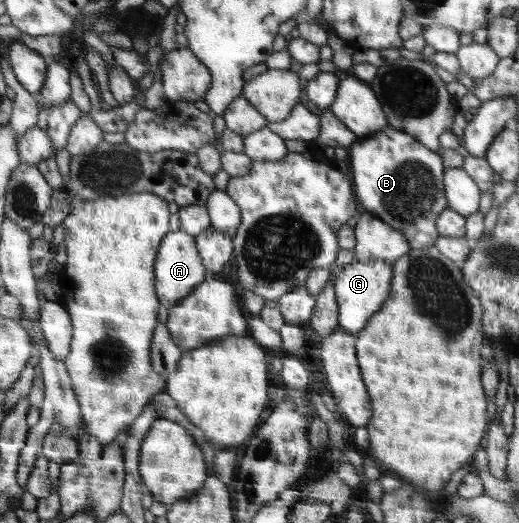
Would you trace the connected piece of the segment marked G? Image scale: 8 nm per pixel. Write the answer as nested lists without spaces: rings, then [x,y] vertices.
[[[376,260],[351,262],[338,265],[331,272],[335,294],[339,305],[339,330],[355,334],[363,330],[370,317],[380,310],[390,294],[392,282],[392,261]]]

